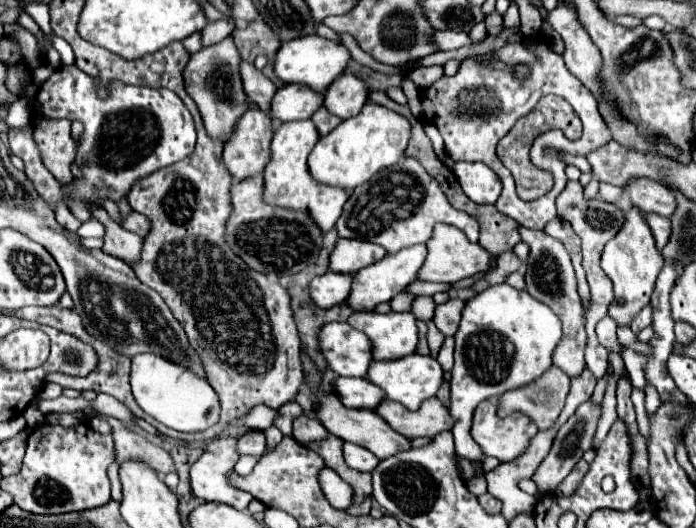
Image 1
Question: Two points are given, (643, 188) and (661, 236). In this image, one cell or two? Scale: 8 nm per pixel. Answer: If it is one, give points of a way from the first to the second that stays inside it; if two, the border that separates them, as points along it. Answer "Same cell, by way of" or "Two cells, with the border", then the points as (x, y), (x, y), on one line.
Two cells, with the border (644, 215), (653, 213), (658, 214), (663, 218), (670, 219)

